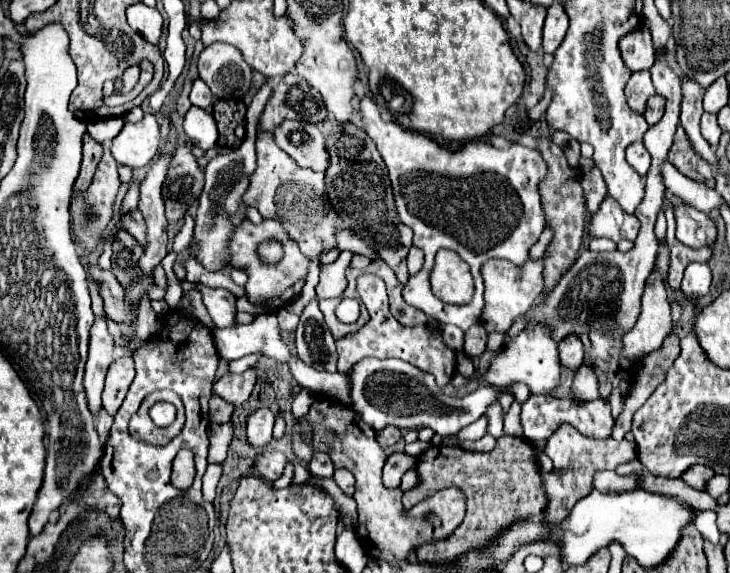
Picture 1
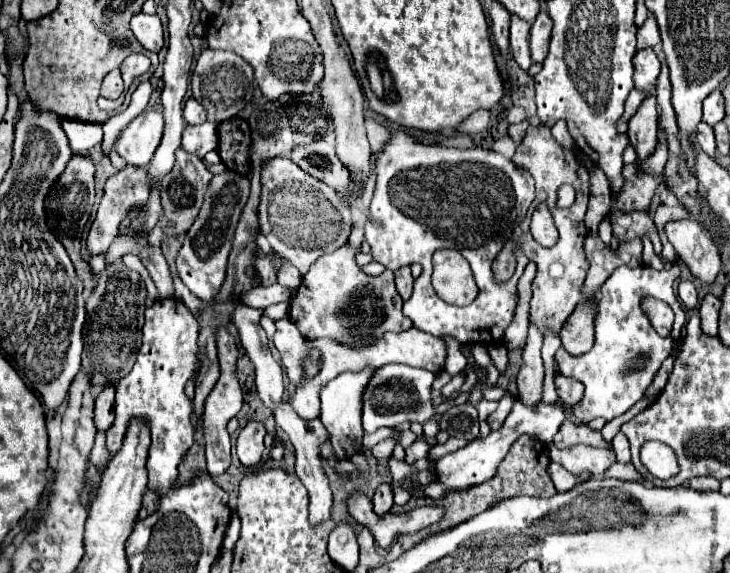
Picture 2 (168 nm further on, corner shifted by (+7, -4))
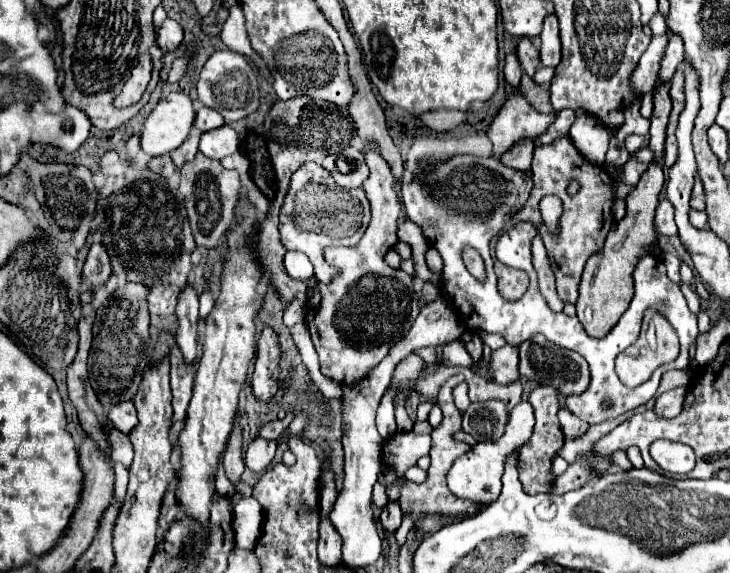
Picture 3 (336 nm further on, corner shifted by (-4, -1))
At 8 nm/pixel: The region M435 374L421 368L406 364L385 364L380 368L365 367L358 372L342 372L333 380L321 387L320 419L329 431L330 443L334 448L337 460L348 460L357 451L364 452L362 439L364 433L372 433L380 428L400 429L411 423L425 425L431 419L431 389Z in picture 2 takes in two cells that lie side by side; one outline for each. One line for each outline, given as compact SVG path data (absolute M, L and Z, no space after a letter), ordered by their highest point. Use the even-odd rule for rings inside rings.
M385 364L374 369L362 397L362 427L364 433L380 428L400 429L411 423L425 425L431 419L431 389L435 374L406 364Z
M365 367L358 372L342 372L333 380L321 387L320 391L320 419L329 431L330 443L334 448L337 460L348 460L357 451L364 452L362 439L362 397L374 369Z

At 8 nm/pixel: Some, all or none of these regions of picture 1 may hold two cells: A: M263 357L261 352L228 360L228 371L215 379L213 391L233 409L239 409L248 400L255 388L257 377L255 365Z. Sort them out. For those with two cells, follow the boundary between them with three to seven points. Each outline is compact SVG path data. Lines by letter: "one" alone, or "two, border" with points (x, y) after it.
A: two, border (254, 367), (251, 366), (241, 373), (227, 372)

